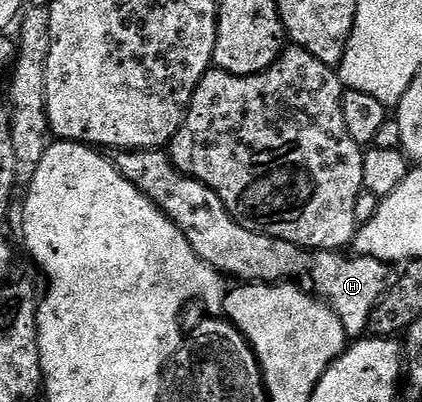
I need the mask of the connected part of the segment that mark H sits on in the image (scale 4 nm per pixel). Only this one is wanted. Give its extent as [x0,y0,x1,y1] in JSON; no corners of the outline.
[114,149,390,339]

